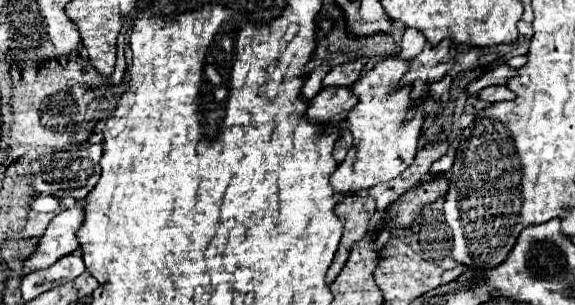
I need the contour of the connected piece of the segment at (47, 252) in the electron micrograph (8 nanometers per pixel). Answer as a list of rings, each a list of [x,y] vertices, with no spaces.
[[[78,200],[74,208],[68,208],[50,220],[48,230],[38,240],[38,248],[24,262],[24,274],[48,268],[58,258],[72,254],[80,248],[76,232],[82,226],[82,220],[86,218],[84,204],[84,200]]]

